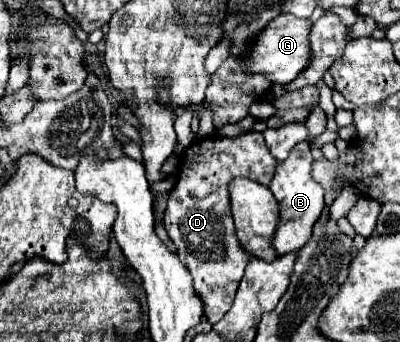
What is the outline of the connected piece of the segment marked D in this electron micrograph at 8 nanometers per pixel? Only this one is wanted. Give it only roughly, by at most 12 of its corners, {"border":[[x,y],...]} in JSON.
{"border":[[256,131],[184,151],[164,229],[210,323],[252,259],[234,235],[228,183],[268,185]]}

